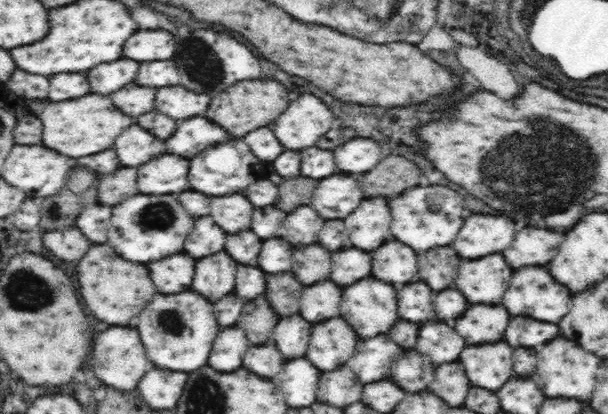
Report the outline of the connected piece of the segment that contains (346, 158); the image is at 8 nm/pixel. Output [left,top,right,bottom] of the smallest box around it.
[334,139,382,173]

